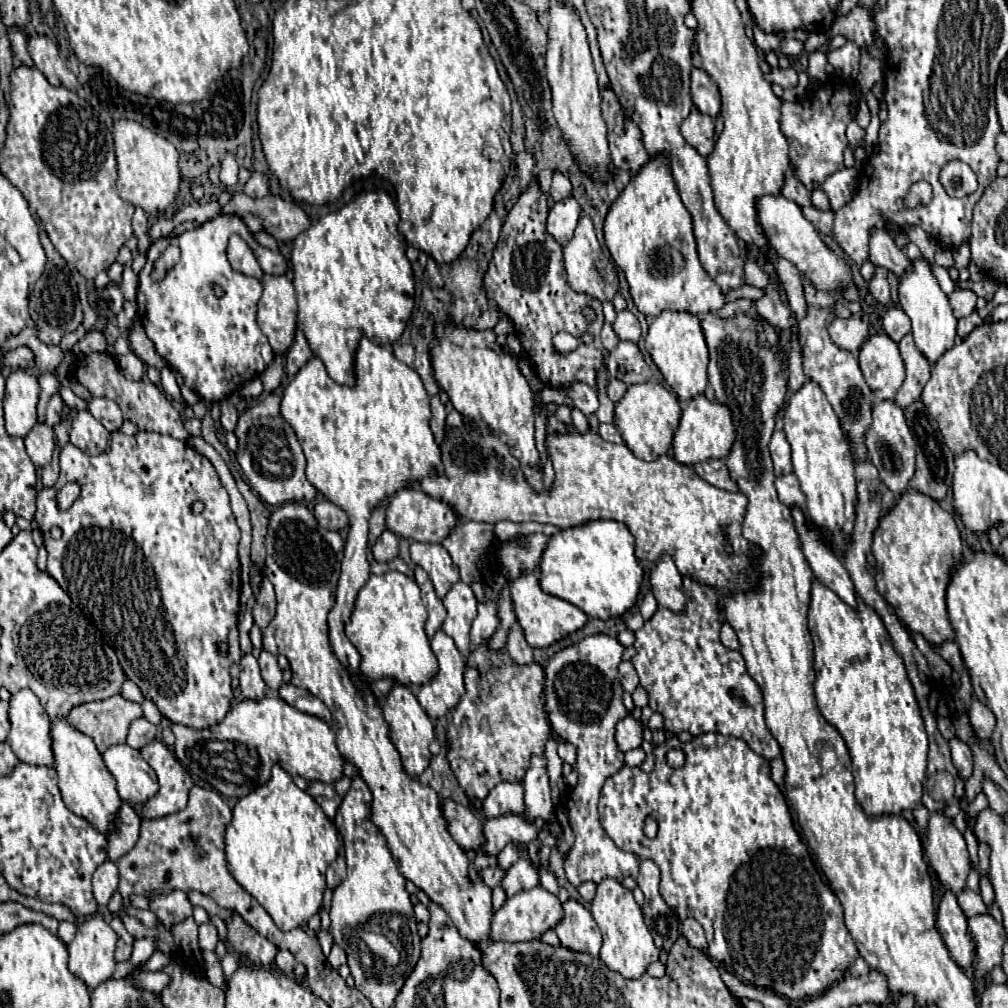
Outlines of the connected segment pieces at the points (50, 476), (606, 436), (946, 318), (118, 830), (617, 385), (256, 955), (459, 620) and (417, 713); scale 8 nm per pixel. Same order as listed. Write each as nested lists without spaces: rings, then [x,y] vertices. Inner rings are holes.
[[[54,457],[52,463],[46,465],[46,469],[42,469],[41,474],[42,485],[52,487],[56,483],[56,479],[58,479],[58,457]]]
[[[600,423],[600,437],[602,437],[604,441],[610,441],[610,443],[622,443],[620,433],[618,433],[616,427],[610,425],[610,423]]]
[[[926,259],[912,261],[910,271],[904,275],[904,279],[898,285],[898,293],[900,293],[900,307],[912,321],[912,337],[914,337],[916,349],[920,349],[920,353],[928,359],[930,367],[936,367],[936,361],[948,349],[954,347],[956,317],[952,315],[952,309],[948,305],[948,297],[938,287]]]
[[[122,803],[114,819],[114,829],[110,829],[108,833],[108,859],[116,861],[124,853],[128,853],[136,845],[138,833],[140,833],[138,813],[130,803]]]
[[[608,379],[608,383],[606,383],[606,393],[608,393],[608,397],[612,399],[612,401],[618,401],[622,395],[624,395],[624,391],[626,391],[626,385],[622,383],[622,381],[618,381],[618,379]]]
[[[234,915],[226,925],[228,925],[228,941],[236,953],[244,955],[248,963],[256,967],[272,965],[278,953],[278,947],[274,943],[258,935],[248,923],[240,919],[240,915]]]
[[[456,583],[444,597],[448,617],[442,629],[454,639],[456,647],[464,655],[470,649],[470,625],[476,617],[476,597],[468,585]]]
[[[394,685],[392,687],[390,695],[382,703],[382,713],[384,713],[384,721],[388,723],[390,741],[398,749],[406,773],[410,777],[420,777],[422,771],[428,767],[430,757],[432,757],[430,749],[428,749],[428,745],[434,741],[434,725],[432,725],[430,717],[424,713],[416,695],[406,685]]]

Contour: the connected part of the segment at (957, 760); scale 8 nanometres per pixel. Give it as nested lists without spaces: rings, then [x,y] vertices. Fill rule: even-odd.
[[[956,737],[950,739],[948,745],[950,745],[950,751],[952,751],[952,763],[958,769],[960,779],[968,781],[970,775],[972,775],[972,753],[970,753],[970,747],[966,743],[958,741]]]

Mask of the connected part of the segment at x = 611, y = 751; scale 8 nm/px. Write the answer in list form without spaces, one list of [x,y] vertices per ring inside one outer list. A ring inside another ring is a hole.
[[[592,635],[572,643],[546,663],[544,667],[544,705],[552,729],[570,745],[576,747],[578,783],[566,799],[568,823],[576,835],[576,843],[564,859],[568,881],[578,887],[584,881],[600,883],[604,877],[638,877],[638,857],[620,851],[606,835],[598,821],[598,797],[604,781],[624,767],[624,753],[614,741],[614,731],[620,719],[628,715],[622,703],[622,685],[618,681],[618,665],[624,647],[616,637]]]

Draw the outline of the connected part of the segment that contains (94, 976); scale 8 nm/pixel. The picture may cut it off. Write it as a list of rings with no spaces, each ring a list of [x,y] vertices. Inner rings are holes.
[[[92,915],[78,925],[74,941],[68,945],[70,971],[80,977],[92,991],[100,983],[108,981],[114,973],[114,947],[116,933],[100,917]]]

